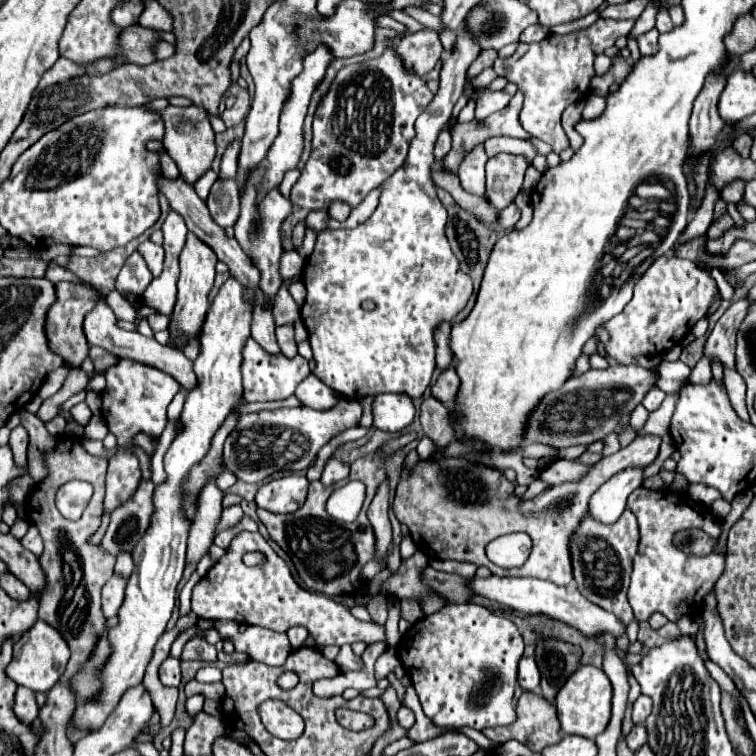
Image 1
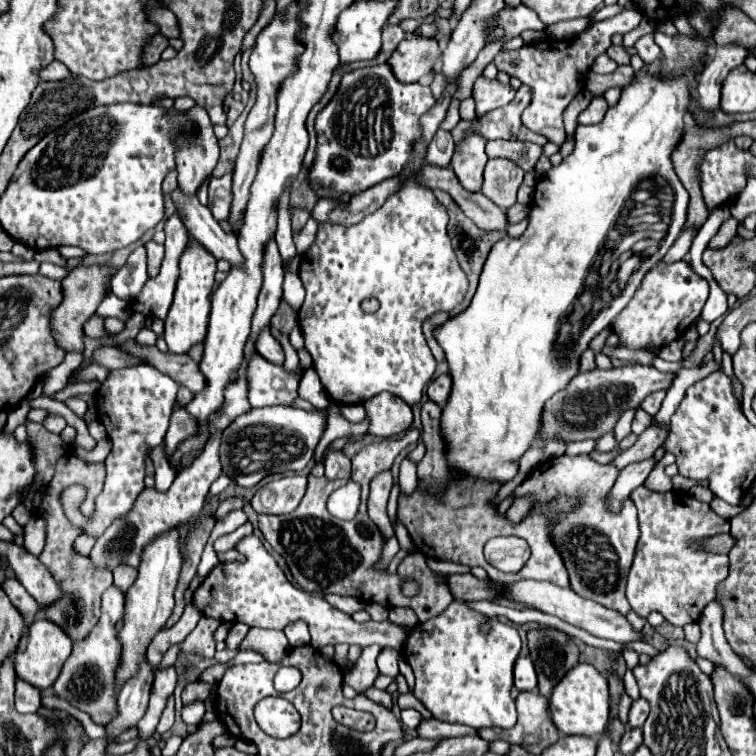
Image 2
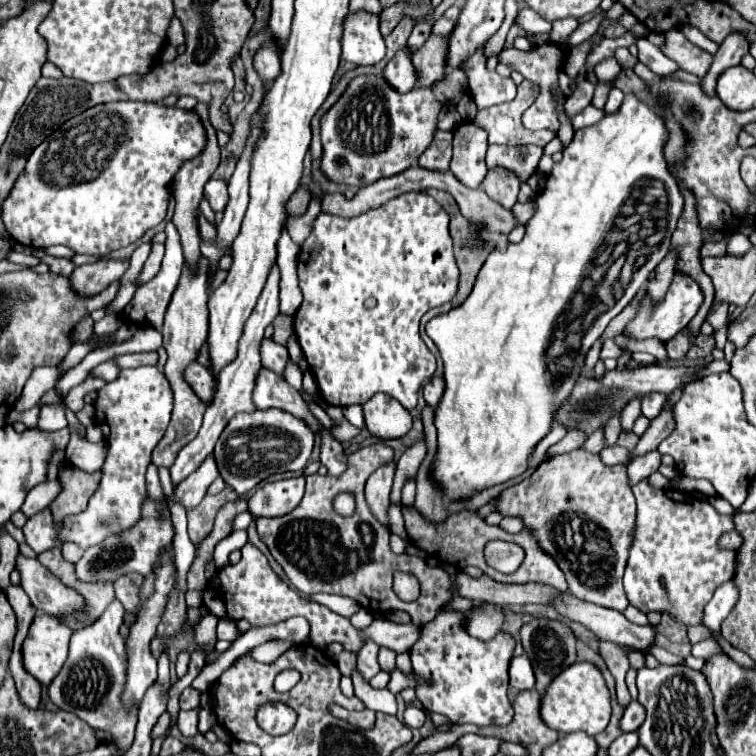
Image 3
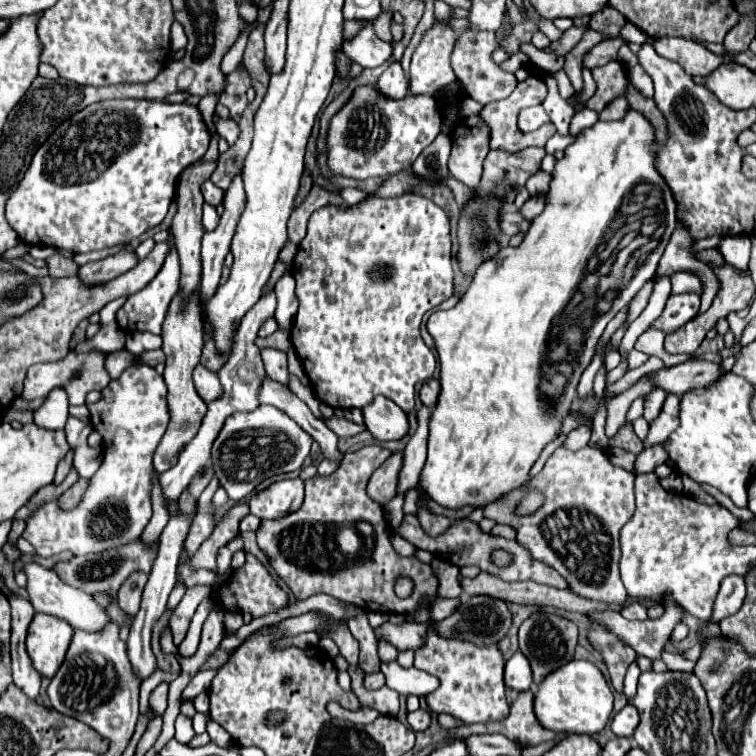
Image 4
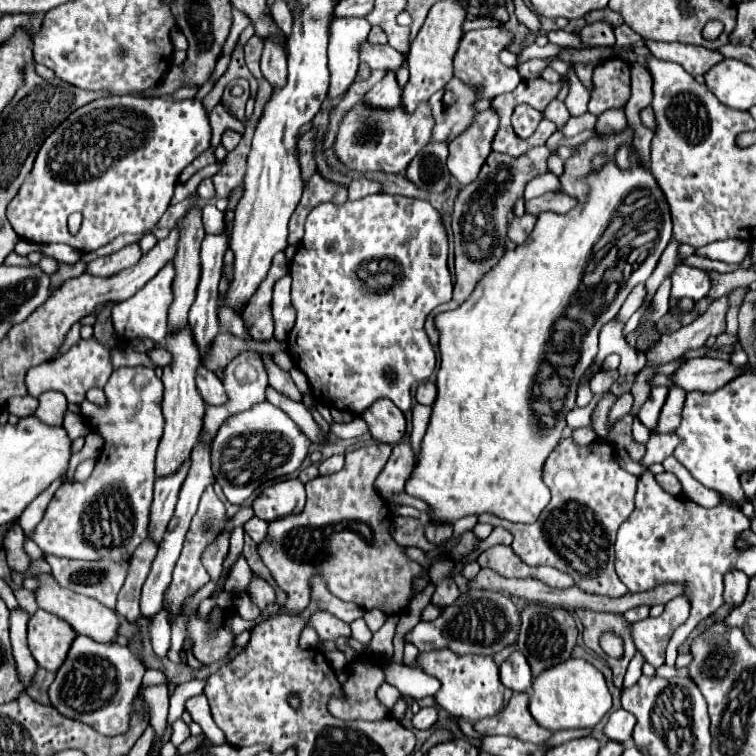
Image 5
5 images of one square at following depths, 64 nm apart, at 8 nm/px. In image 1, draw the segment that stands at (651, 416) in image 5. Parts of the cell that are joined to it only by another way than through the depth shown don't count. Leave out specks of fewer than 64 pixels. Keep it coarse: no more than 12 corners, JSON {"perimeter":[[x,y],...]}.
{"perimeter":[[652,388],[642,400],[648,412],[662,404],[664,394],[660,388]]}

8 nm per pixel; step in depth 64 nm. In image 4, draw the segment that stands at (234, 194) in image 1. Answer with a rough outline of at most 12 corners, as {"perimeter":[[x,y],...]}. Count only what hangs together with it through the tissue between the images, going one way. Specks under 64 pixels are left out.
{"perimeter":[[204,180],[200,190],[208,204],[222,204],[222,192],[212,180]]}

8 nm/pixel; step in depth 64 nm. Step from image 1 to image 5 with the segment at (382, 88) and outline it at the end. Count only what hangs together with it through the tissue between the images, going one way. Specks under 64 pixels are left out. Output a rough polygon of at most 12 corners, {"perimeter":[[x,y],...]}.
{"perimeter":[[350,110],[336,156],[358,172],[404,174],[432,116]]}

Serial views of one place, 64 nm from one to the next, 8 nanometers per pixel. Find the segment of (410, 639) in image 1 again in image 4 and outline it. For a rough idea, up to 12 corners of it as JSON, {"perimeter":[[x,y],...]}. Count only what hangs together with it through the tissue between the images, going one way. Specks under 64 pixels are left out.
{"perimeter":[[436,638],[414,666],[426,696],[464,724],[508,716],[500,648]]}

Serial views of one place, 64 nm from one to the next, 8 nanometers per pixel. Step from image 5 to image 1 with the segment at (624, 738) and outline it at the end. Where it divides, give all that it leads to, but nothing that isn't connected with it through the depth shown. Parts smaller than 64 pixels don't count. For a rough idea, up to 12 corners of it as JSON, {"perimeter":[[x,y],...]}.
{"perimeter":[[640,696],[632,708],[632,722],[644,724],[652,700]]}

